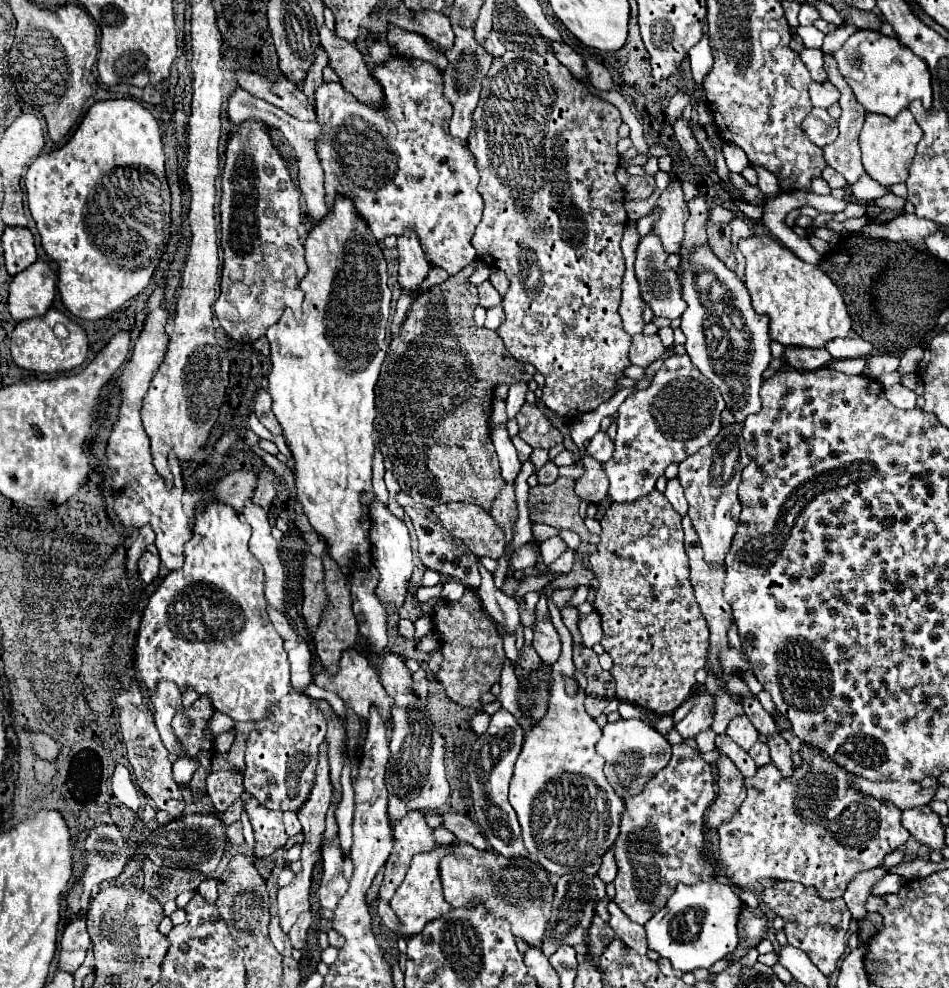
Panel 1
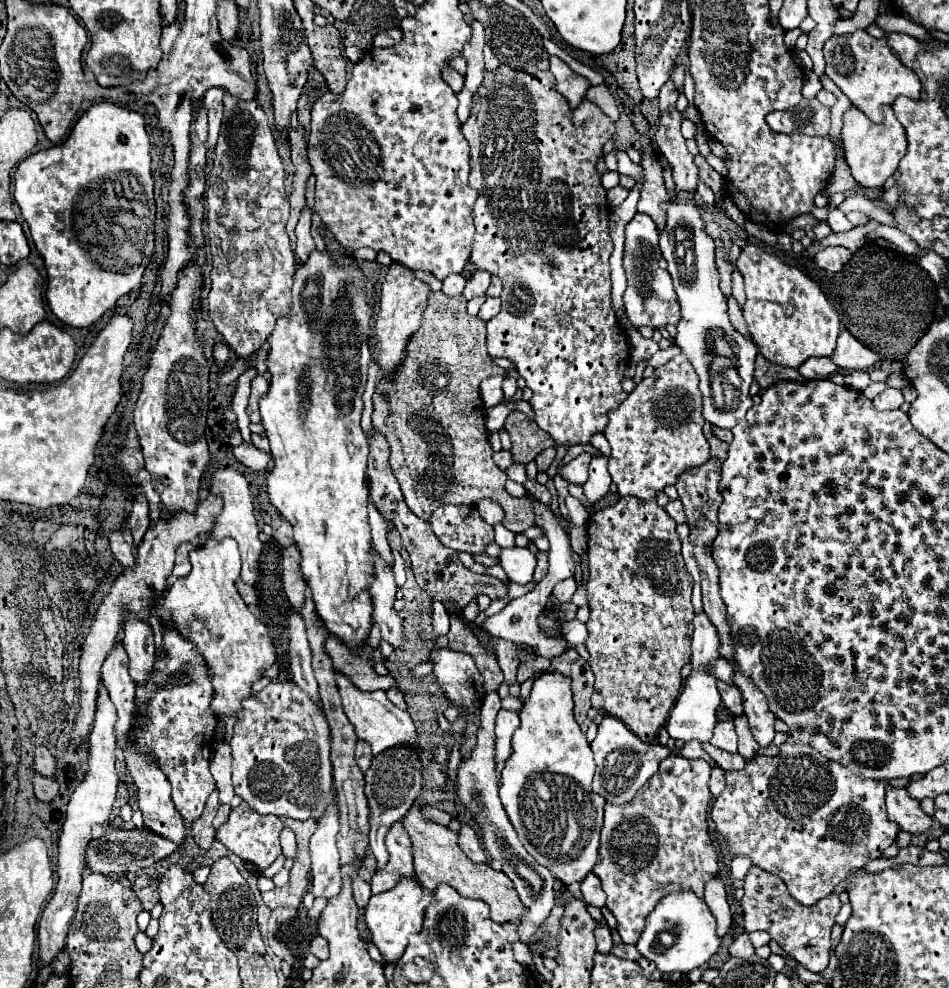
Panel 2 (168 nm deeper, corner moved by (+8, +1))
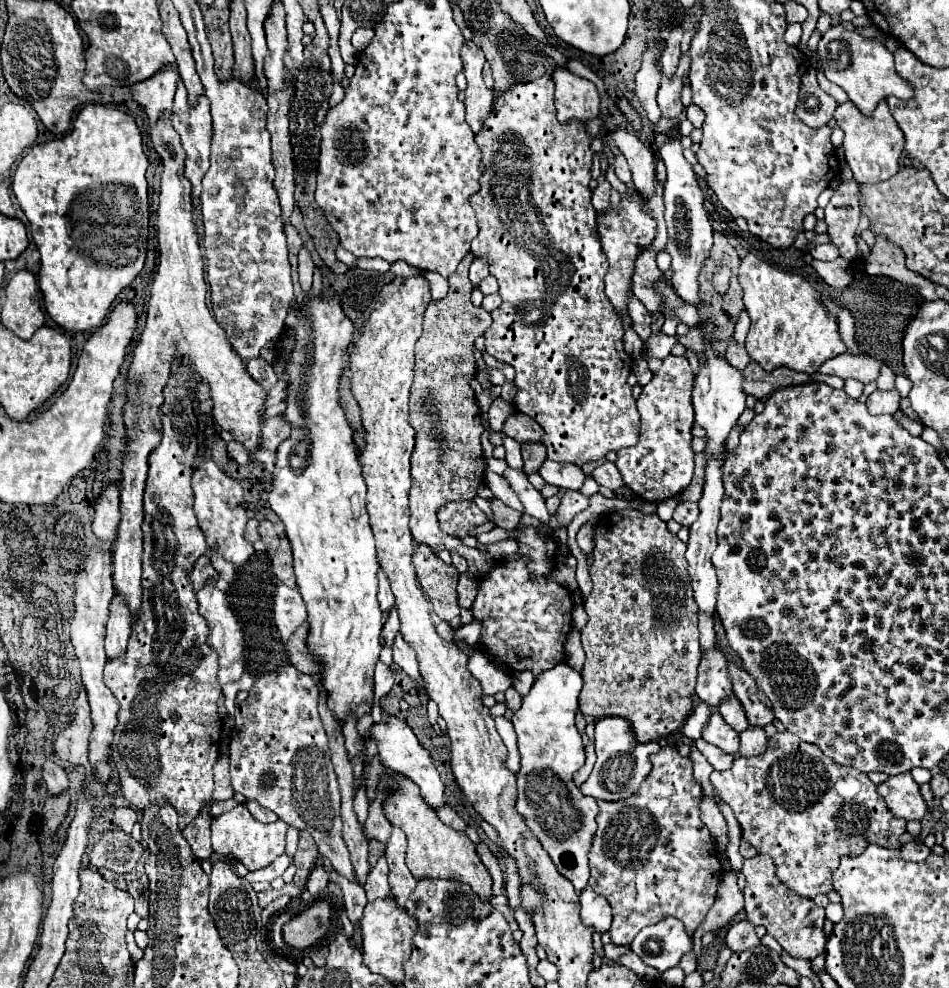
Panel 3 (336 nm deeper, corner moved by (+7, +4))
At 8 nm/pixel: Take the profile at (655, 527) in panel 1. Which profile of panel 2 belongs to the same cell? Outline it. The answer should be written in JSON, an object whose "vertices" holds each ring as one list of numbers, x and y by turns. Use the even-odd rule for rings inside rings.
{"vertices":[[621,497,615,505,595,511,587,525,587,561,591,569,587,599,591,617,585,623,589,631,585,647,589,651,587,663,595,675,591,707,617,717,645,743,653,743,659,729,667,723,675,699,681,693,681,669,691,661,693,577,685,569,681,539,675,527,677,523,657,501,637,501,635,497]]}

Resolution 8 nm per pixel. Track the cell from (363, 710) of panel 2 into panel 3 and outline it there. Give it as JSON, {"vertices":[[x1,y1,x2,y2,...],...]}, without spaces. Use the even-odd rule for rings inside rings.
{"vertices":[[390,716,388,720,382,720,378,724,372,724,370,728,370,738,376,742,378,746,378,756,382,760,382,764,386,768,392,768,394,772,400,772,404,774,406,778,410,778,412,782,416,782,420,786,420,792,422,792,422,798,432,806,432,808,438,808,446,802,444,798,444,784,440,780,440,774,438,770,434,768,432,760,430,760,430,754,428,750,418,742,418,738,414,736,412,728,408,726,406,720,402,718,394,718]]}

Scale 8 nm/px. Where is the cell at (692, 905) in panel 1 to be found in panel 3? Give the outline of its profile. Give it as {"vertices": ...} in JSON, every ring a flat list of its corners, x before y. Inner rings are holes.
{"vertices":[[662,918,658,924,640,930,630,948,644,964,664,972,680,962,692,950,692,938,678,918]]}

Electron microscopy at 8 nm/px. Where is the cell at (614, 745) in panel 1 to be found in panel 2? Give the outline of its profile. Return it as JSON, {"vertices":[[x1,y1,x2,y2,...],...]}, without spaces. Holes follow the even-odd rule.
{"vertices":[[605,717,597,727,597,737,591,743,595,753,597,771,593,777,593,793,601,795,607,803,623,805,633,799,633,795,649,781,651,775,657,773,659,761,669,757,669,749,657,743,643,743,637,735,633,735,625,723,615,717]]}

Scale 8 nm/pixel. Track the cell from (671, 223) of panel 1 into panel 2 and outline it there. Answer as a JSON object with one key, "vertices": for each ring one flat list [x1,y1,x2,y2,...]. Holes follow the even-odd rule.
{"vertices":[[641,153,639,165,643,167,643,185,637,211,647,213,655,221,657,229,665,229,665,211,661,209,661,203,667,199,667,189,661,177,663,167,651,153]]}

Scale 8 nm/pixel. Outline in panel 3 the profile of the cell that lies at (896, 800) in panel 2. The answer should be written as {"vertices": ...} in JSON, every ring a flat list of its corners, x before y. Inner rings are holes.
{"vertices":[[910,772,890,776,884,784,878,786,878,794,884,796,888,810,902,820,922,822,928,814,928,806,920,796,918,784,912,780]]}

